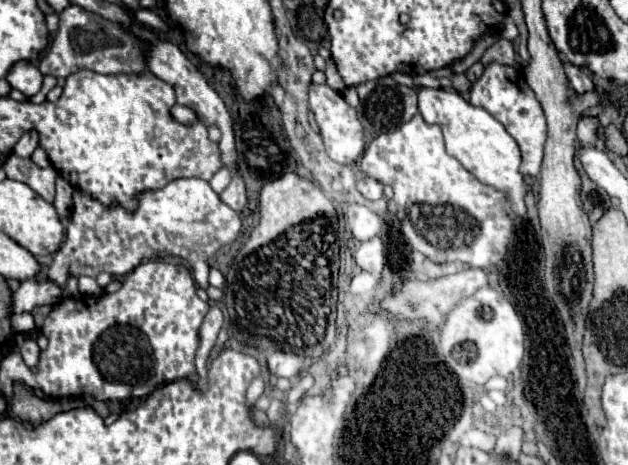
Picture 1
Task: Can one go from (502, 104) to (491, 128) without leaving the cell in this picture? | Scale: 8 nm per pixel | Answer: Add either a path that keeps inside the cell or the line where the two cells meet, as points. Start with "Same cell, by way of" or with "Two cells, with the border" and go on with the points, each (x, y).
Two cells, with the border (469, 101), (472, 106), (484, 108), (486, 112), (494, 116), (504, 126), (506, 132), (516, 140), (521, 152), (520, 174), (525, 178)

